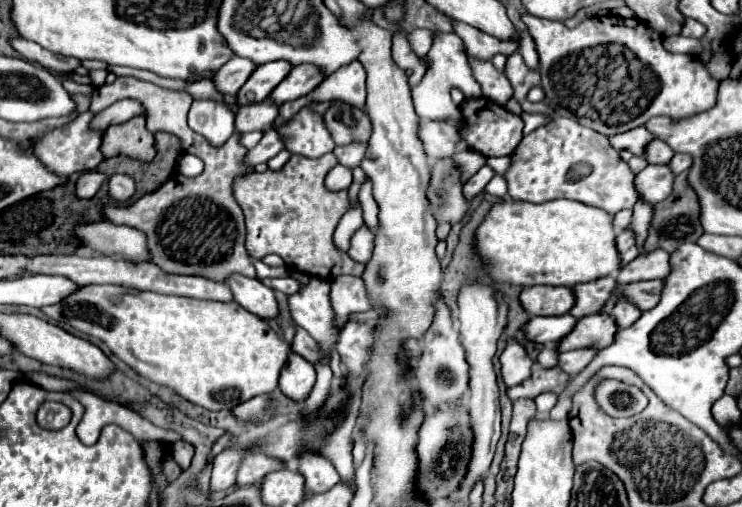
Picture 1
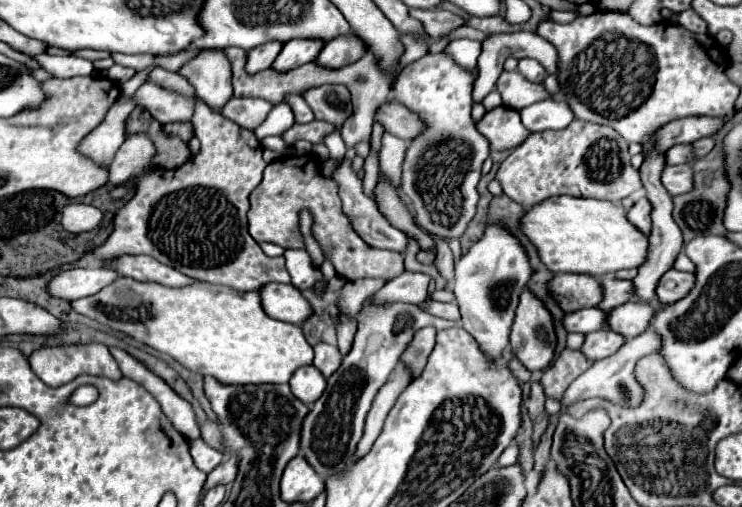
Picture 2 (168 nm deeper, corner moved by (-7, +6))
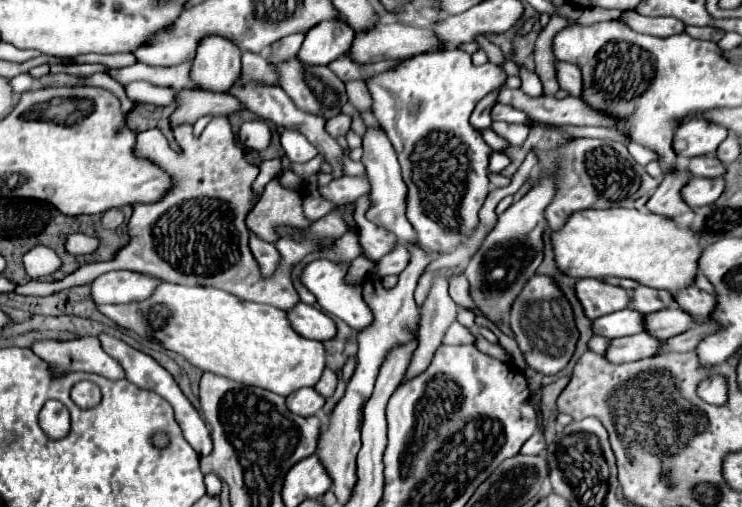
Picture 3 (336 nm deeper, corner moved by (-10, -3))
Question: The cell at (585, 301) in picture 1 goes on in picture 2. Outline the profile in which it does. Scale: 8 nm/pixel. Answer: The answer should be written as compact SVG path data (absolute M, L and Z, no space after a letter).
M607 277L601 281L603 287L603 299L597 307L603 307L603 311L611 311L613 307L619 307L633 299L633 285L631 281L621 281L617 277Z

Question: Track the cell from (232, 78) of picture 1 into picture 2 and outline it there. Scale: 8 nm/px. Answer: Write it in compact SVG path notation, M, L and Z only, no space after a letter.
M273 41L247 51L247 63L245 63L247 73L259 73L263 69L269 69L275 57L279 55L279 51L281 51L281 43L273 43Z

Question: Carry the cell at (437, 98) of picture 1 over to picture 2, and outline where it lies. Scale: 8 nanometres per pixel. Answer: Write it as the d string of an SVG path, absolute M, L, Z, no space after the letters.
M455 39L445 47L443 53L451 55L451 59L455 59L455 63L459 63L459 67L463 67L465 71L477 71L477 57L481 53L481 43L471 39Z

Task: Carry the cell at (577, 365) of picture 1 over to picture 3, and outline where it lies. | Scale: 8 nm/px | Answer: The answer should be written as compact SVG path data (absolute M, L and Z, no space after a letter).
M648 332L624 336L624 338L614 338L608 352L606 352L606 358L616 364L634 362L640 358L648 358L648 356L658 354L662 350L662 344L664 344L662 340L650 336Z

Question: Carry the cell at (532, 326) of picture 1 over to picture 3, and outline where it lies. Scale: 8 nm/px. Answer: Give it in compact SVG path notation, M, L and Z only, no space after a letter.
M632 308L620 310L620 312L612 312L606 314L598 320L594 320L594 334L606 336L606 338L618 338L618 336L630 336L630 334L638 334L644 330L644 314Z

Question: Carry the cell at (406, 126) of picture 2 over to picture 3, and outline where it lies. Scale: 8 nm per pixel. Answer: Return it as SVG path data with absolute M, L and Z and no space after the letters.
M352 80L350 84L346 84L346 94L348 94L348 102L356 108L356 110L370 110L370 92L364 84L364 80Z

